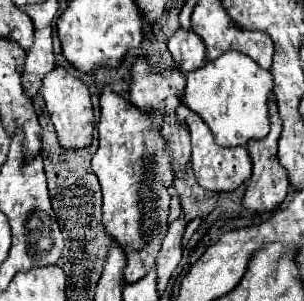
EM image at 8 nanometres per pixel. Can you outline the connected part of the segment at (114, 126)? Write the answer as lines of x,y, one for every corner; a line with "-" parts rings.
110,84
104,86
100,94
100,122
98,122
98,150
92,158
92,172
98,176
104,196
102,206
102,224
106,232
126,250
126,282
140,280
146,270
152,268
162,240
168,230
168,206
170,206
170,186
174,184
174,168
172,168
172,154
168,152
168,140
162,136
162,110
142,110
128,102
128,98
120,96
112,90

